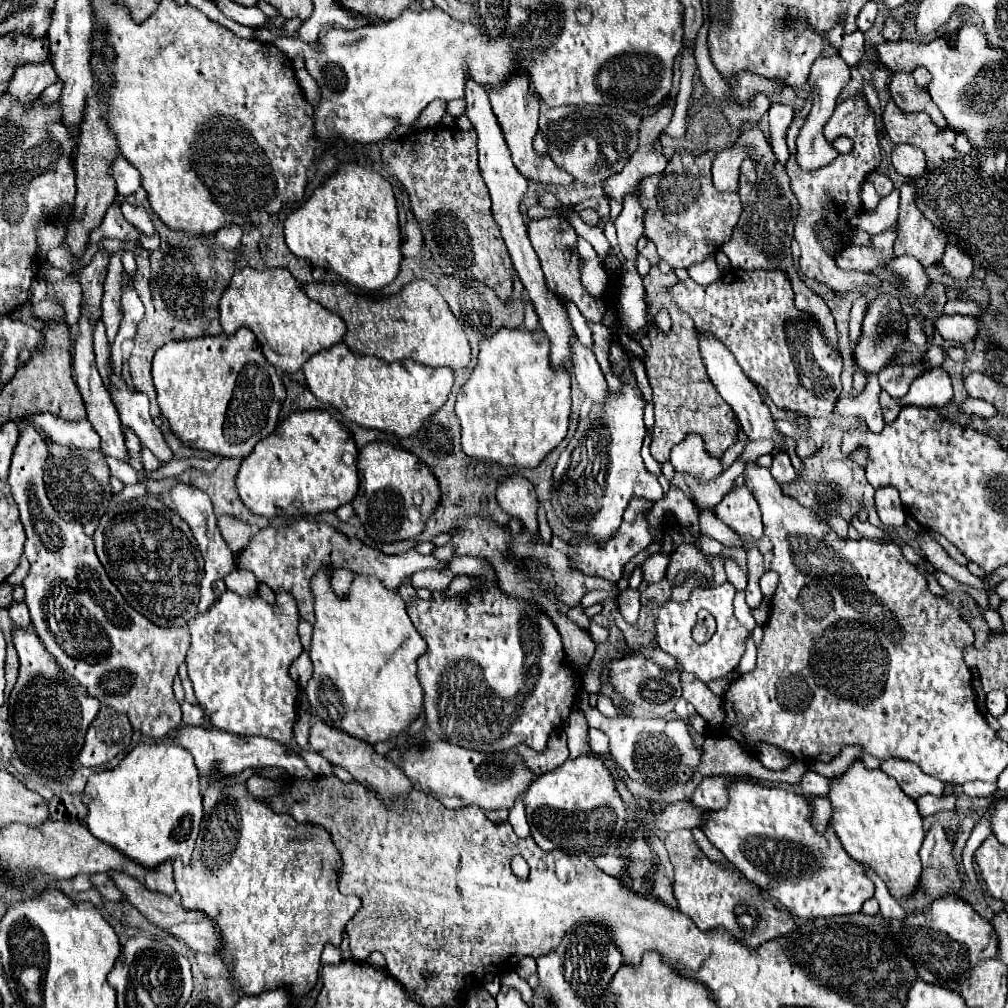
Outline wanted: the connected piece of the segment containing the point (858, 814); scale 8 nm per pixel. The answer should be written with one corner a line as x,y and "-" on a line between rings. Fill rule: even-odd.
857,759
841,777
833,779
829,799
831,799
831,805
833,805
833,829
835,829
837,837
841,839
847,855
851,859
855,859
857,863
863,863
863,865
871,867
883,879
883,883
887,883
889,893
897,901
911,899
917,893
921,871
923,871
921,859
919,859
919,849
921,849
921,843
923,843
923,837
925,837
921,815
917,811
915,801
909,799
901,791
901,787
895,783
893,777
887,777
881,769
869,771
861,763
861,759

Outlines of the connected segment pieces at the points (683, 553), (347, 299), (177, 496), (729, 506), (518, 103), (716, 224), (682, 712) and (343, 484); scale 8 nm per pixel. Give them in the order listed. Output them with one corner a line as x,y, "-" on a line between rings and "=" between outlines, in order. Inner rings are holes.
681,543
677,545
677,549
673,551
671,555
671,563
669,563
669,569
667,569
667,581
673,583
675,581
675,575
683,569
695,569
697,575
707,575
711,577
713,575
713,569
711,565
701,557
701,553
689,545
689,543
=
417,279
401,287
399,293
375,299
373,295
361,295
347,289
343,283
319,281
307,283
305,293
323,307
339,313
347,325
343,341
359,353
375,355
383,361
415,359
417,363
431,367
451,367
459,371
467,367
471,349
463,325
451,313
443,295
425,279
=
179,483
179,485
171,487
171,499
175,503
177,513
189,523
193,537
197,539
197,545
199,545
201,555
205,559
205,577
201,581
201,601
199,601
199,613
203,613
217,601
217,597
213,595
213,581
227,577
227,573
235,567
235,555
231,551
227,551
227,543
223,543
223,537
221,537
219,527
217,527
217,517
213,513
211,499
207,499
207,495
203,491
195,489
191,485
=
745,485
731,489
715,507
725,507
725,515
733,515
733,531
739,535
749,535
755,541
763,537
759,507
=
513,75
505,85
503,89
495,91
495,89
487,89
489,93
489,99
491,99
491,107
493,107
493,113
499,121
499,127
505,135
505,143
511,151
511,157
513,157
513,163
515,167
519,169
521,175
529,177
529,169
543,169
547,163
553,163
551,157
547,155
537,155
535,149
533,149
533,139
537,135
537,119
539,119
539,101
533,99
531,91
529,91
529,83
527,83
527,77
525,75
=
675,153
663,173
649,175
639,185
643,205
645,235
657,245
657,253
671,267
689,269
717,251
729,237
739,219
741,201
737,193
721,193
711,181
711,161
715,153
=
681,697
681,699
677,701
677,705
675,705
675,713
677,713
679,719
689,719
689,717
695,713
695,707
=
307,409
291,413
243,459
237,475
239,497
249,509
265,517
301,517
335,511
351,503
359,489
357,455
353,435
327,411

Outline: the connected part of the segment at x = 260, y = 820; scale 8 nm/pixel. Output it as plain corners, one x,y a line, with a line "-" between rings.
231,775
207,781
203,789
203,823
189,865
175,859
175,883
185,909
205,911
221,929
221,959
231,969
231,981
243,993
259,995
267,989
289,985
293,995
313,989
321,967
325,943
339,945
345,923
357,913
361,899
343,895
337,887
341,855
331,835
311,823
297,823
287,813
275,813
265,801
255,799
245,783
231,781

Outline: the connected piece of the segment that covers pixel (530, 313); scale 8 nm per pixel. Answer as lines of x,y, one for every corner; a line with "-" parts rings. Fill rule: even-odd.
525,301
525,321
523,321
523,327
525,329
539,329
539,319
537,319
537,313
533,309
533,305
529,301

